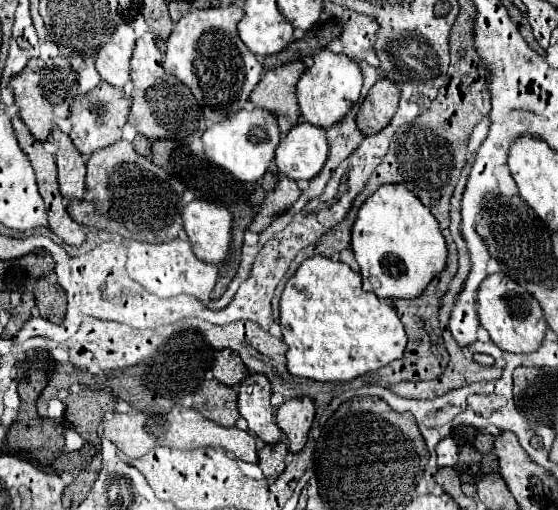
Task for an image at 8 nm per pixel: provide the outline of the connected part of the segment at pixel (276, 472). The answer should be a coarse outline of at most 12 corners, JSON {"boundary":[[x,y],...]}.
{"boundary":[[285,443],[263,445],[259,467],[267,479],[285,469]]}

